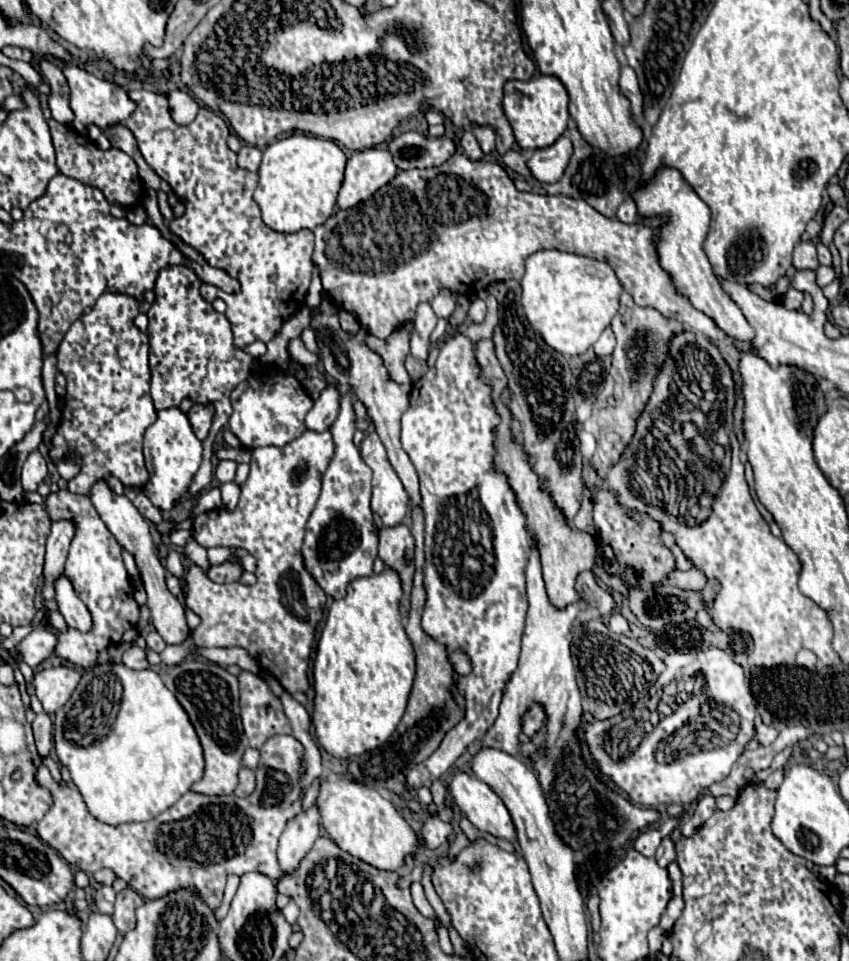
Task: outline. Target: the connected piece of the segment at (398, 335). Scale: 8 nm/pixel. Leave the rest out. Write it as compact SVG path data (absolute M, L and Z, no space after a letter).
M403 324L401 328L397 328L397 332L393 332L387 340L377 340L375 336L367 336L365 344L383 358L383 364L389 372L389 378L393 382L411 382L409 374L403 366L405 356L409 354L409 330L413 328L413 324Z

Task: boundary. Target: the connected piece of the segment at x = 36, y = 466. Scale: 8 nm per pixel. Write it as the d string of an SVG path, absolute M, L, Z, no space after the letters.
M35 450L35 452L29 454L29 458L27 458L25 464L23 464L23 474L21 474L23 488L25 488L27 492L37 490L39 482L43 482L45 476L47 476L47 464L45 464L45 458L41 456L39 450Z

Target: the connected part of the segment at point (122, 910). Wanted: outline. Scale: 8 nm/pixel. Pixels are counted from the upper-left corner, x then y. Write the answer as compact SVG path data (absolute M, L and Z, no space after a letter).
M125 888L123 892L117 894L117 902L115 902L115 914L113 914L113 922L119 930L121 936L125 936L129 930L135 928L137 918L135 918L135 910L143 904L143 898L133 892L131 888Z

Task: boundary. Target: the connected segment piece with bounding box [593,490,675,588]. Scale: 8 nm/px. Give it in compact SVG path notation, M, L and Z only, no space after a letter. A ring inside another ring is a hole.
M601 490L595 496L595 510L593 510L595 524L599 528L599 542L603 552L603 566L609 572L617 572L627 586L649 586L665 578L669 570L675 568L673 554L661 546L659 542L659 524L651 518L641 518L639 514L627 516L627 512L615 502L615 494ZM641 570L641 576L637 574Z

